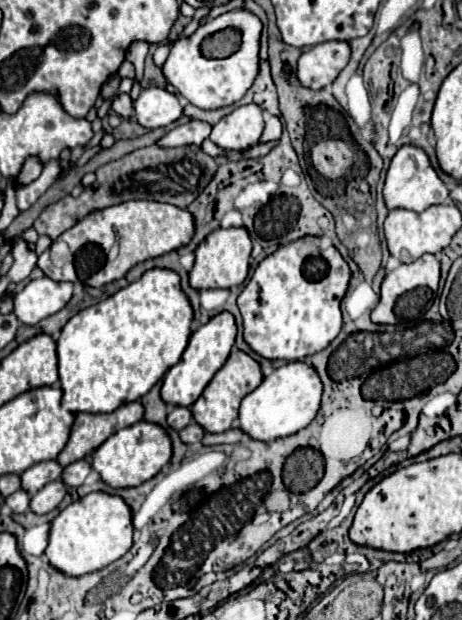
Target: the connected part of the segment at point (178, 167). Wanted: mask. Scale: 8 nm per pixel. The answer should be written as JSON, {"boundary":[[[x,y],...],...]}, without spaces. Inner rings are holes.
{"boundary":[[[149,146],[135,150],[119,160],[113,160],[101,168],[97,168],[97,180],[93,186],[85,188],[79,198],[65,196],[59,202],[47,206],[41,216],[35,220],[35,230],[39,234],[49,236],[55,240],[65,230],[73,228],[79,220],[89,216],[91,212],[105,210],[109,206],[127,202],[127,200],[155,200],[155,202],[167,202],[179,208],[187,208],[209,184],[217,170],[217,162],[203,154],[199,146],[179,146],[179,148],[159,148]]]}

